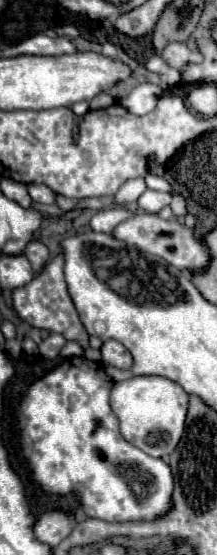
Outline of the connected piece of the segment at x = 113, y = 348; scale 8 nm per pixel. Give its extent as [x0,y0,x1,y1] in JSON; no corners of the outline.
[101,339,133,369]

